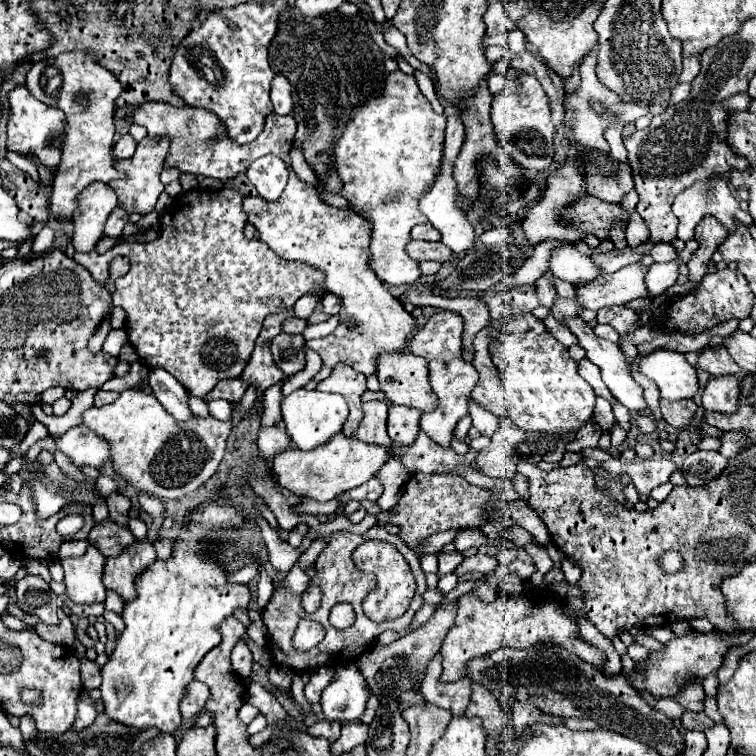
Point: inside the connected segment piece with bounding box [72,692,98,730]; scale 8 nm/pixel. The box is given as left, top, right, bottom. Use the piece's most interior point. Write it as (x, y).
(86, 713)

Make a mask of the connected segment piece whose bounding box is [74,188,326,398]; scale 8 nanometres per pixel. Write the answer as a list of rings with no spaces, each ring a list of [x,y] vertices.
[[[224,188],[224,190],[190,190],[182,196],[178,196],[170,208],[166,208],[162,214],[160,214],[160,224],[162,224],[162,230],[160,230],[160,236],[154,240],[154,242],[146,242],[146,244],[118,244],[114,246],[112,250],[104,252],[104,254],[98,254],[98,252],[88,252],[88,254],[80,254],[76,252],[74,254],[74,260],[78,264],[82,264],[96,282],[100,284],[106,284],[108,282],[108,268],[110,268],[110,262],[114,256],[118,254],[124,254],[130,258],[130,272],[122,278],[118,278],[114,282],[116,290],[112,292],[112,304],[114,306],[120,306],[126,310],[126,334],[128,334],[128,342],[136,348],[140,360],[148,366],[148,368],[164,368],[168,370],[172,376],[176,376],[178,380],[182,380],[184,388],[196,396],[196,398],[204,398],[220,380],[224,378],[238,378],[244,370],[244,366],[248,364],[248,358],[254,350],[254,342],[262,330],[262,322],[268,314],[276,314],[280,310],[290,310],[296,300],[304,294],[318,294],[322,290],[326,290],[326,284],[324,284],[324,272],[322,270],[316,270],[308,264],[300,264],[300,262],[288,262],[280,256],[276,256],[264,242],[258,242],[258,240],[248,240],[244,236],[244,224],[246,224],[246,214],[242,210],[242,194],[240,192],[230,192],[230,188]]]

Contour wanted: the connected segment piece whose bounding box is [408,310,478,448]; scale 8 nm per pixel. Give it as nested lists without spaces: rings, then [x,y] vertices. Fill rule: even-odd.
[[[442,310],[434,316],[430,316],[430,320],[420,326],[418,332],[412,334],[410,338],[410,352],[416,356],[422,356],[424,360],[428,360],[430,366],[430,384],[438,396],[438,406],[434,412],[426,412],[422,414],[420,420],[420,428],[442,448],[450,448],[452,442],[452,432],[456,422],[468,414],[468,398],[472,388],[478,382],[478,372],[472,364],[464,362],[460,352],[462,352],[462,330],[464,330],[464,322],[458,314],[452,314],[448,310]]]

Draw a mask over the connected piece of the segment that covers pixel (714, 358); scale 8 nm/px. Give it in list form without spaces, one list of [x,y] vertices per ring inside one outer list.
[[[724,346],[704,348],[704,352],[698,358],[698,368],[706,370],[712,376],[736,376],[738,380],[742,380],[748,374],[738,364],[734,364]]]

